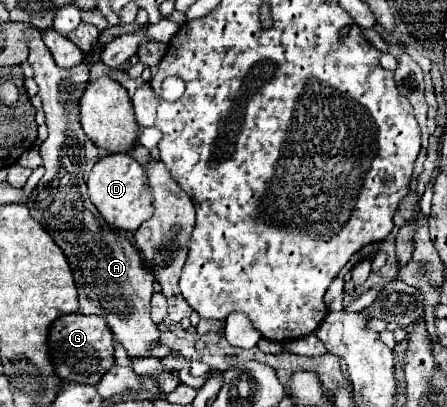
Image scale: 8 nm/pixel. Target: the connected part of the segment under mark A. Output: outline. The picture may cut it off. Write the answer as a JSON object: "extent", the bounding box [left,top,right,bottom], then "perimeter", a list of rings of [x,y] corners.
{"extent":[25,26,161,358],"perimeter":[[[29,26],[29,30],[25,34],[29,36],[29,60],[27,62],[35,70],[35,82],[39,84],[39,96],[43,100],[43,110],[45,110],[47,128],[49,128],[47,140],[39,146],[43,166],[45,166],[47,172],[41,178],[41,182],[37,184],[37,188],[31,190],[25,204],[31,210],[31,216],[53,236],[55,244],[67,256],[71,270],[73,270],[73,276],[75,276],[77,290],[79,290],[79,312],[103,316],[107,320],[107,324],[111,326],[115,340],[123,342],[129,358],[147,358],[147,356],[151,356],[151,346],[157,344],[159,336],[161,336],[161,332],[157,330],[157,324],[151,320],[151,296],[153,296],[155,276],[153,276],[151,270],[147,270],[137,248],[133,248],[127,238],[117,234],[117,230],[111,228],[101,218],[99,210],[91,204],[89,194],[87,194],[87,182],[85,182],[87,160],[85,160],[85,154],[83,154],[83,144],[87,142],[87,136],[85,136],[85,132],[79,124],[79,100],[81,100],[81,96],[83,96],[83,92],[89,84],[89,74],[91,74],[89,56],[91,56],[91,52],[85,56],[85,60],[79,66],[75,66],[71,70],[63,70],[53,62],[53,56],[49,54],[47,46],[43,44],[39,30]]]}

